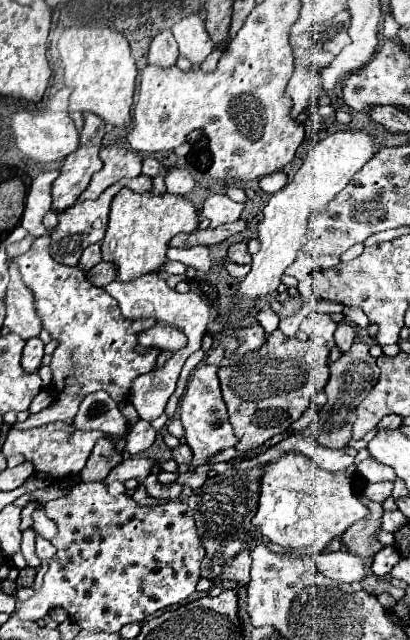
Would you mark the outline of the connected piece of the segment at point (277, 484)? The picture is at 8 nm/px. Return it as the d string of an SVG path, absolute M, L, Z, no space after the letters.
M283 455L275 463L269 463L265 467L263 479L261 479L261 497L259 497L259 507L257 515L253 517L253 525L273 543L285 547L285 549L303 549L303 547L313 547L315 553L325 553L329 543L345 533L353 523L369 515L369 507L361 497L357 497L351 489L349 477L339 471L339 473L329 473L321 469L315 461L311 461L305 455Z

